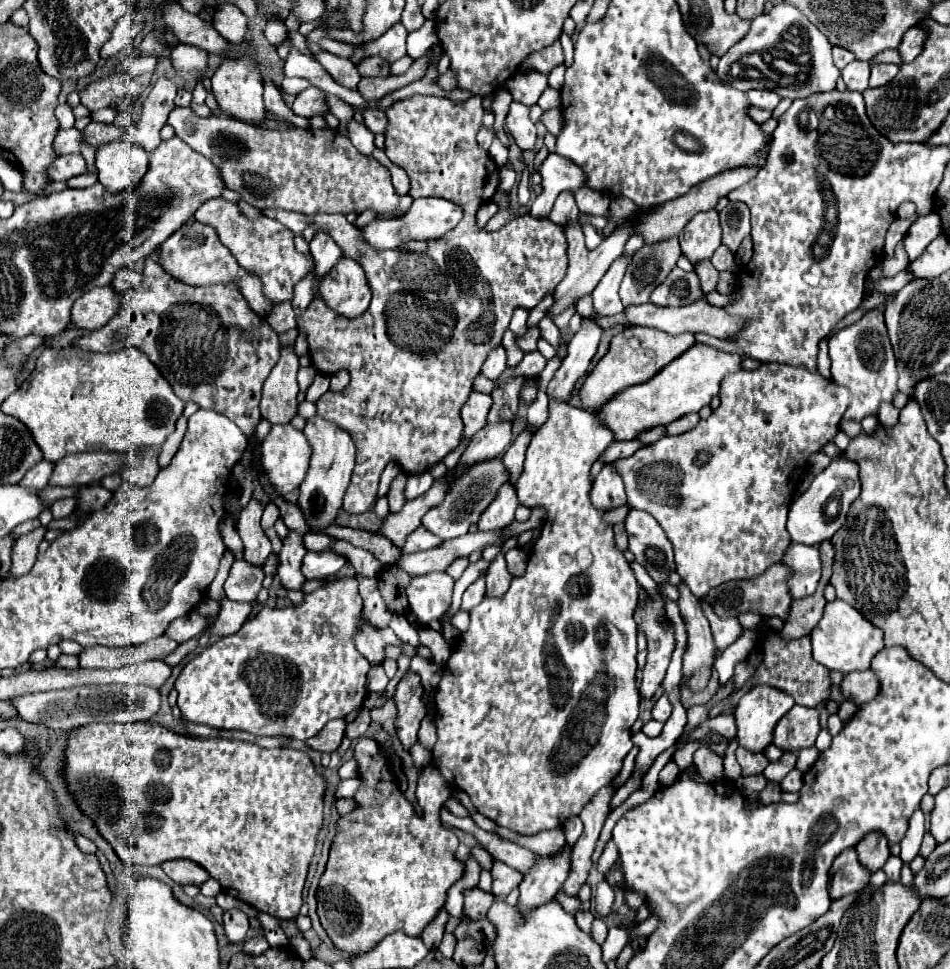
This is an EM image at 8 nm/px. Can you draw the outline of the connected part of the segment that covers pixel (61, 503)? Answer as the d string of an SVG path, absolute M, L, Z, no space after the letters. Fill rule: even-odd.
M57 499L53 505L51 505L51 513L53 513L53 519L63 519L67 515L71 515L77 507L77 499Z

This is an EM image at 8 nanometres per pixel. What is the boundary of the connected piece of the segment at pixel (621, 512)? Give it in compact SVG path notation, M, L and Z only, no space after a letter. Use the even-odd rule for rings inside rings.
M625 503L625 505L621 505L621 507L615 507L615 509L609 509L607 513L605 513L605 521L609 523L609 525L615 525L615 523L623 523L625 521L625 517L627 517L627 511L629 511L631 507Z

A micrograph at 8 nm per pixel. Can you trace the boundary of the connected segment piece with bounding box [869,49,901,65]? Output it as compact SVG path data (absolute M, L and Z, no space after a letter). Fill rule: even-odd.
M885 49L883 53L879 53L875 59L871 59L869 63L877 63L877 61L889 61L889 63L895 63L895 65L901 65L901 55L895 51L895 49Z

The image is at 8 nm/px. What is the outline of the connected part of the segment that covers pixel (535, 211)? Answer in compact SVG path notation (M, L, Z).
M551 153L545 163L541 165L541 177L543 177L543 193L537 195L535 203L531 205L529 213L537 219L545 219L549 217L551 213L551 203L555 201L555 197L561 193L561 191L569 191L569 189L581 189L585 187L585 173L579 171L579 167L557 155L557 153Z

